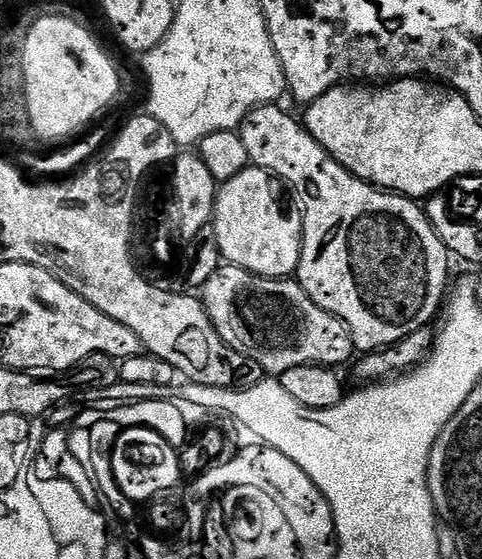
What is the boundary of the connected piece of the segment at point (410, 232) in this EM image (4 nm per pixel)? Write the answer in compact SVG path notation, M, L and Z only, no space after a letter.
M274 103L252 109L241 120L239 136L248 160L258 169L268 169L274 178L282 182L285 180L293 188L298 203L305 208L305 213L300 214L301 258L295 280L314 303L323 307L323 311L335 315L348 327L353 348L358 354L388 349L390 345L407 339L407 335L426 328L436 313L438 316L450 284L451 254L434 231L424 208L416 200L376 189L348 173L306 131L298 118L296 121L291 114L284 113L281 107Z

